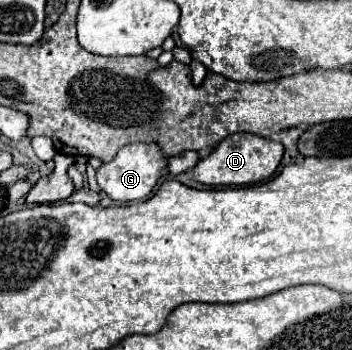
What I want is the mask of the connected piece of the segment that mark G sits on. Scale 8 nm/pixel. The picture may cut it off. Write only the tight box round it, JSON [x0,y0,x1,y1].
[96,144,166,202]

